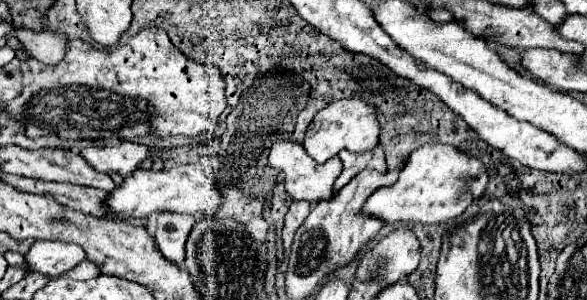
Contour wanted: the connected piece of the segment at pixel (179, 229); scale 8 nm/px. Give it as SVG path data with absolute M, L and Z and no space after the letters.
M156 213L158 225L154 233L154 241L158 251L170 263L182 265L184 263L184 245L188 233L194 225L192 215L172 215L172 213Z

